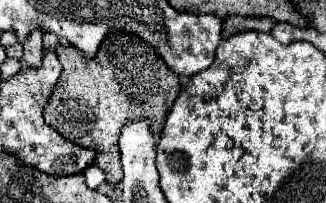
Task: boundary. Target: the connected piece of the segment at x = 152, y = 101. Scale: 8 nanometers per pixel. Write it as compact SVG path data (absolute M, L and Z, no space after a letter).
M122 35L106 37L94 59L84 59L74 47L58 47L62 75L44 107L46 123L64 139L96 151L94 163L106 173L112 187L122 181L118 156L118 135L132 119L150 119L150 127L160 135L166 115L180 91L180 79L162 63L162 57L142 41L126 41Z

